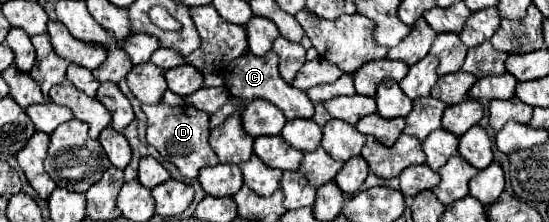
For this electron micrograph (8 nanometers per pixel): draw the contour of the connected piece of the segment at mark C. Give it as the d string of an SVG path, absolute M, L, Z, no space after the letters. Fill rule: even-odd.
M272 51L262 57L256 57L252 53L244 53L236 57L234 61L228 63L224 77L226 77L226 89L230 91L230 95L242 97L242 99L266 99L274 103L286 115L286 119L298 119L298 117L306 119L314 115L314 103L308 99L308 95L300 89L294 89L280 77L278 59L276 59L276 53Z

